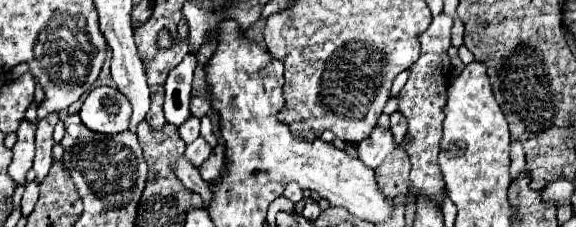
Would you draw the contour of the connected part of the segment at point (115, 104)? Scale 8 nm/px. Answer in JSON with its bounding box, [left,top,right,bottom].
[80,86,132,134]

